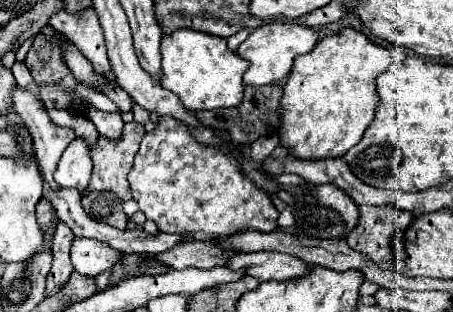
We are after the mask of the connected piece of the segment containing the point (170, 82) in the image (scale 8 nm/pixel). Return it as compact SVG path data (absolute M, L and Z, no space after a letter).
M176 29L174 33L162 35L160 43L160 53L162 53L162 63L160 63L160 85L174 95L180 97L186 109L218 109L218 107L230 107L238 105L240 97L244 95L244 85L242 85L242 75L248 69L248 61L238 57L238 53L230 51L226 47L226 39L220 39L216 35L208 35L202 31L192 31L192 29Z

